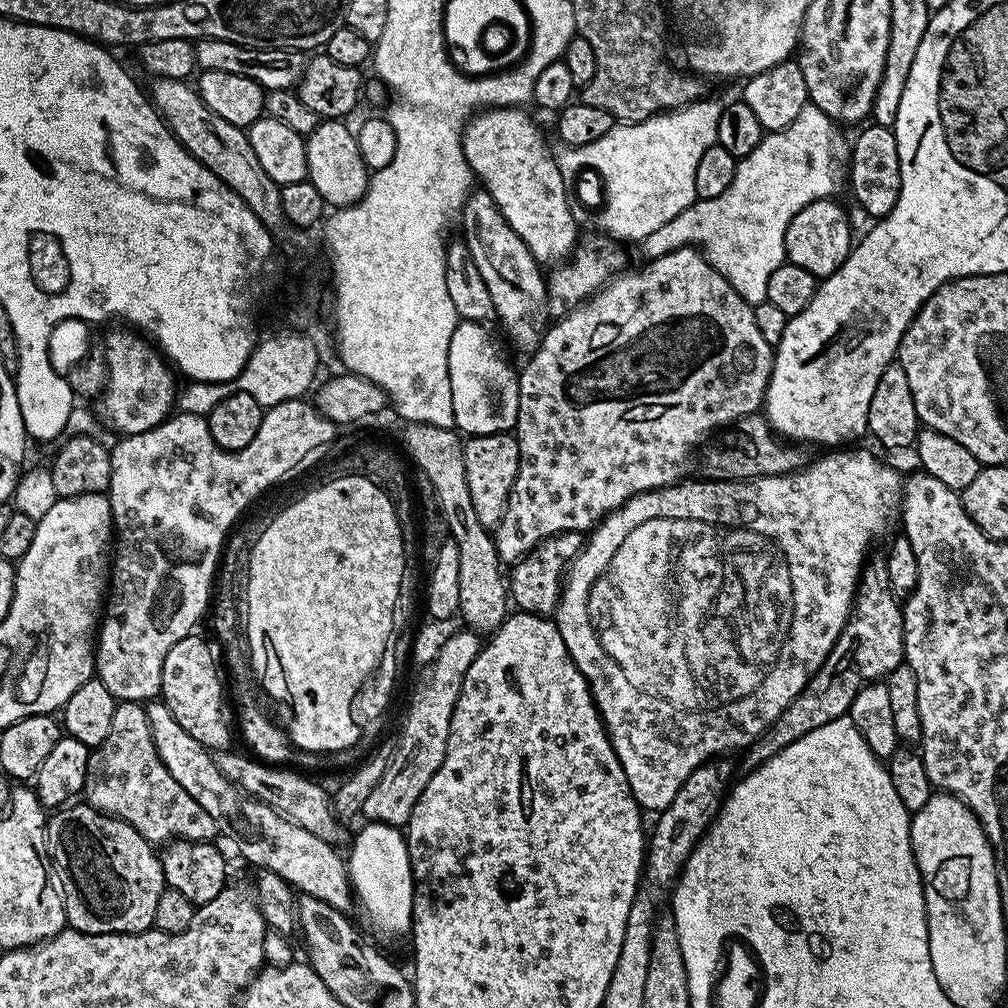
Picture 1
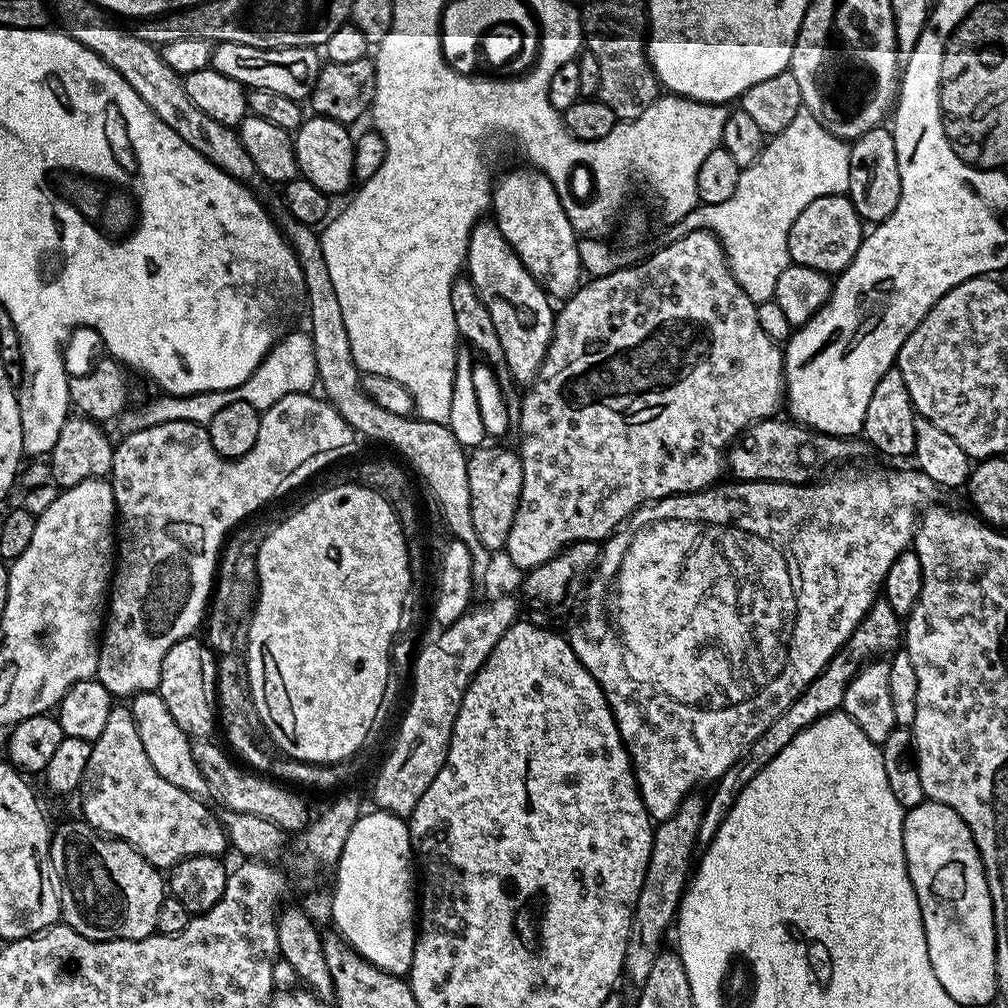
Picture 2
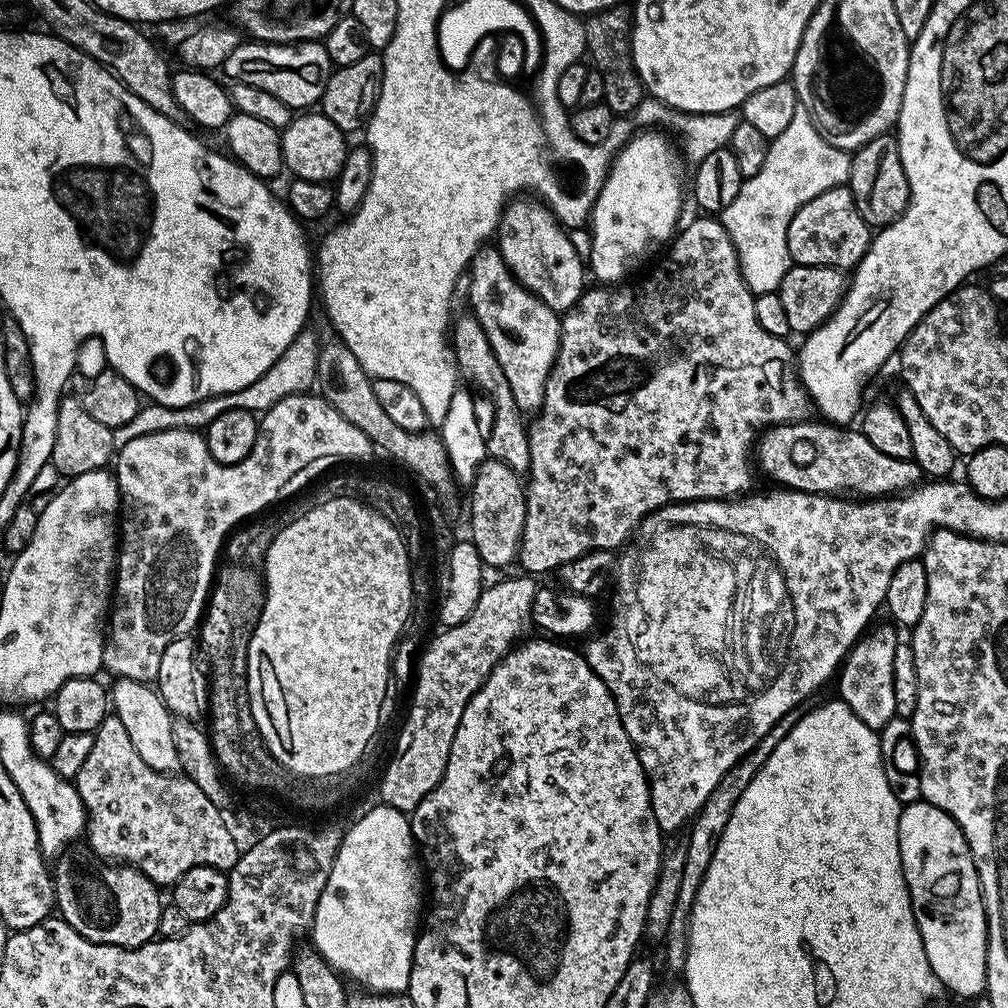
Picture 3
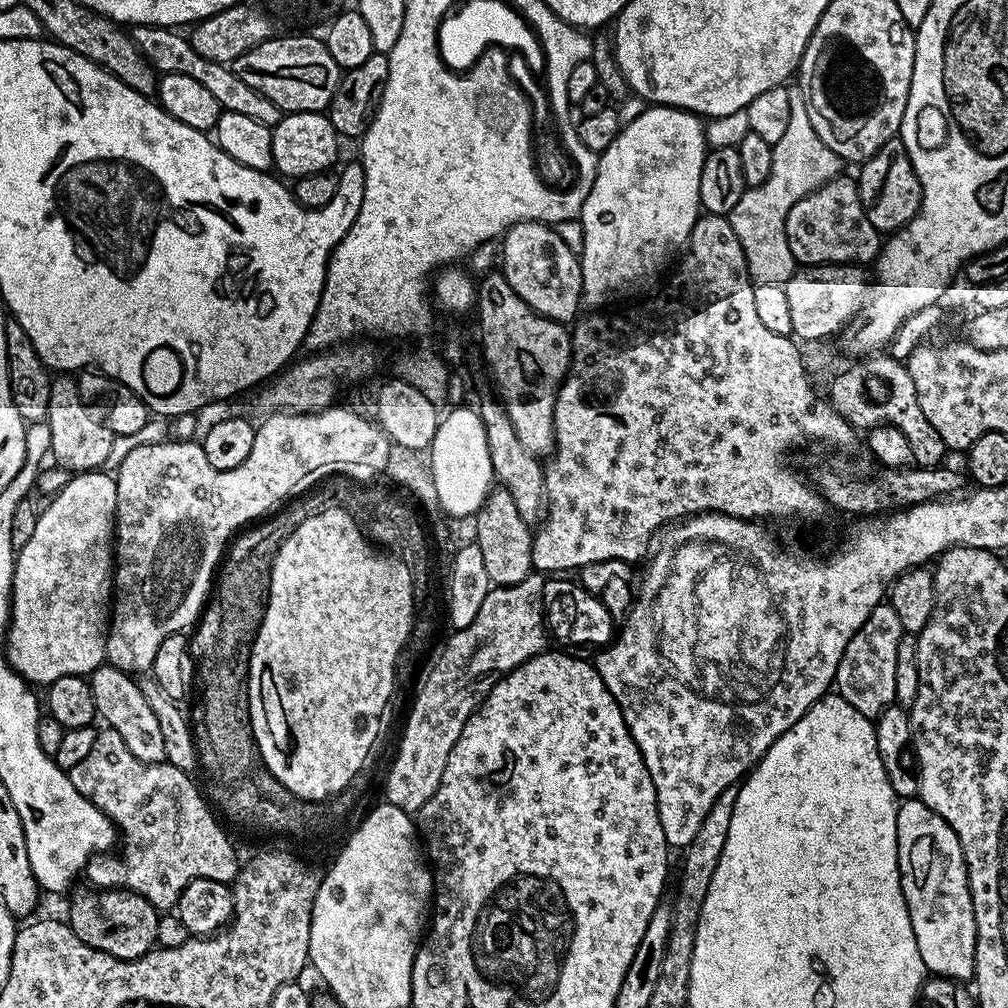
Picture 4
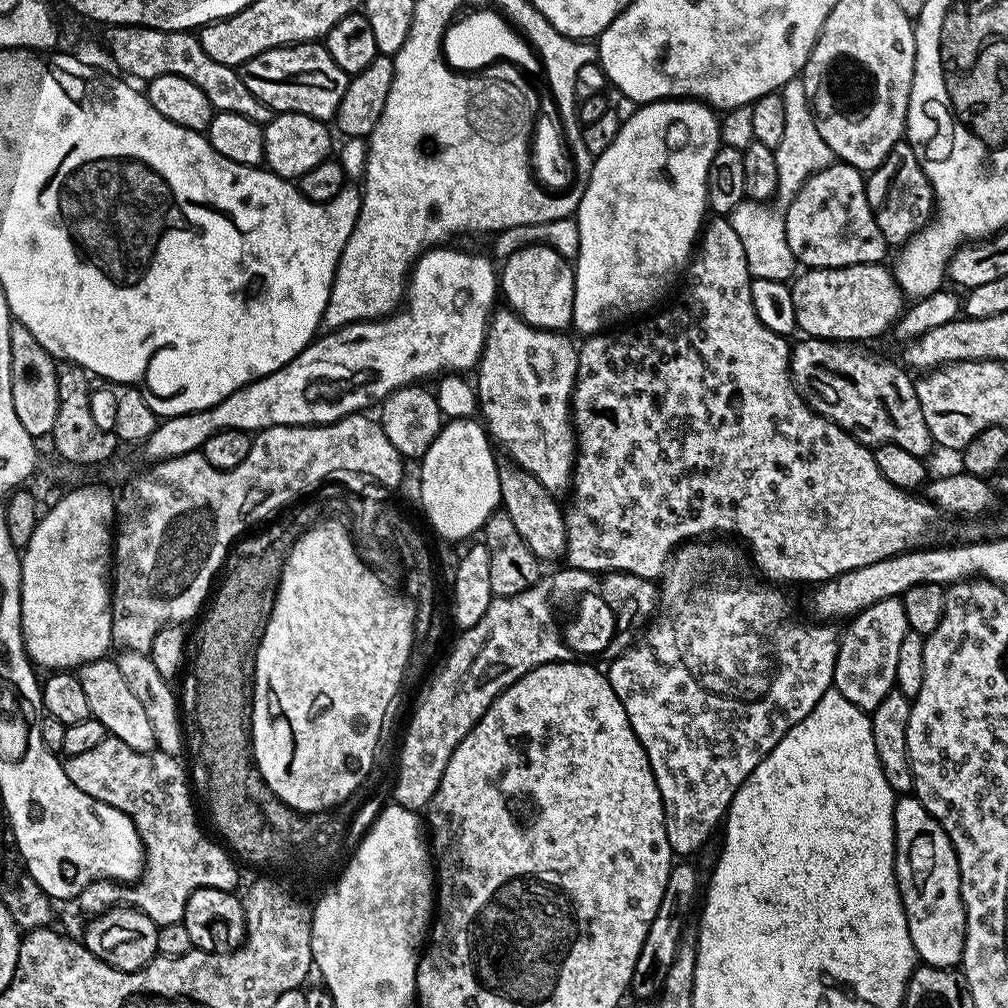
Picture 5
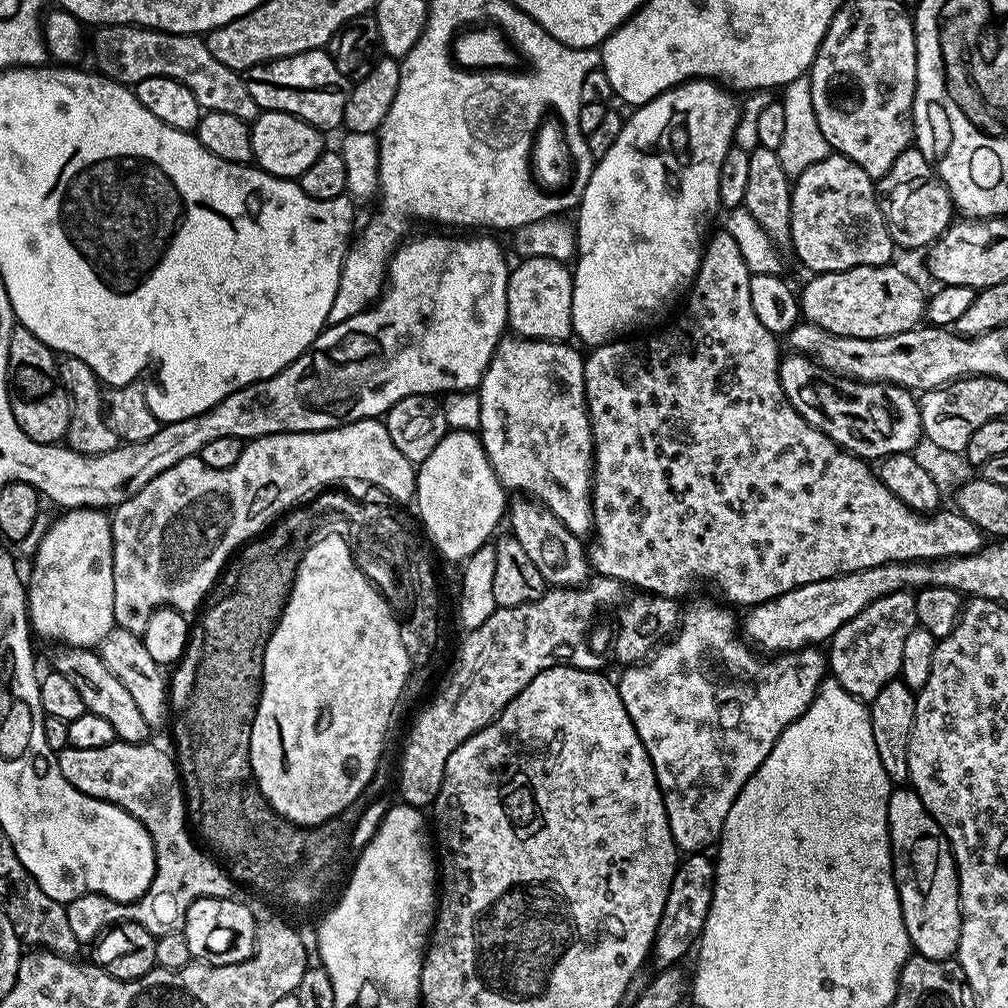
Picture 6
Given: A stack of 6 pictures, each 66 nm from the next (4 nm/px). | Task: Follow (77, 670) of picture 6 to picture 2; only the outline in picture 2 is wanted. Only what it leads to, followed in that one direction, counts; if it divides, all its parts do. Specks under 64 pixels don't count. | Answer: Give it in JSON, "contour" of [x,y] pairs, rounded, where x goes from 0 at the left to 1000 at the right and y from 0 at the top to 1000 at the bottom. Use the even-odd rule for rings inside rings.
{"contour":[[[158,686],[138,687],[130,691],[131,711],[137,724],[137,732],[141,732],[141,744],[145,744],[145,752],[149,752],[149,760],[165,772],[165,776],[177,780],[177,784],[189,786],[199,792],[207,789],[204,772],[196,764],[196,756],[192,756],[188,731],[173,716],[173,708],[165,704],[165,696],[161,696]]]}

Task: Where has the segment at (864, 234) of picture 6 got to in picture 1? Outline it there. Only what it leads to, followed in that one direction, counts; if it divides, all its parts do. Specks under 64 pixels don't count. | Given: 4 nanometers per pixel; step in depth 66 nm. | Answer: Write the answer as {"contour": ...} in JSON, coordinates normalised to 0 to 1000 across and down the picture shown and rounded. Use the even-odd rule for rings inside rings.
{"contour":[[[828,197],[809,198],[804,200],[784,220],[780,228],[780,240],[778,241],[778,253],[781,261],[788,264],[796,264],[796,268],[804,268],[811,276],[816,276],[827,272],[831,264],[845,249],[847,245],[847,233],[845,234],[845,222],[837,211],[833,202],[828,202]]]}

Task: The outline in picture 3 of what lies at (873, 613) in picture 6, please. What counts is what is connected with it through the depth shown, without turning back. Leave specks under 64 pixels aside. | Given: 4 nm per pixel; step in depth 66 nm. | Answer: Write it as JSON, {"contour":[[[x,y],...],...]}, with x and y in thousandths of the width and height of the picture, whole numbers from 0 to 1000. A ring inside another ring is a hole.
{"contour":[[[884,618],[871,619],[862,622],[850,635],[849,640],[838,651],[831,667],[832,693],[836,694],[839,700],[843,700],[843,704],[847,704],[847,708],[851,708],[851,712],[855,712],[859,720],[870,724],[890,713],[887,696],[887,645],[891,638],[890,624]]]}

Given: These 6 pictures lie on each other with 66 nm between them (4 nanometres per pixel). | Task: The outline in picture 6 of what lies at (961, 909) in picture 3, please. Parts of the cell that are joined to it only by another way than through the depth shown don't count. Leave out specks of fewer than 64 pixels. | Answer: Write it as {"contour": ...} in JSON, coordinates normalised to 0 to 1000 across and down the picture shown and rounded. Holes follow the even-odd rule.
{"contour":[[[904,780],[886,781],[881,793],[881,830],[885,836],[885,866],[889,869],[889,881],[893,885],[895,911],[899,919],[899,927],[903,931],[906,941],[912,947],[919,950],[927,950],[928,952],[938,952],[947,949],[950,931],[952,930],[952,876],[948,870],[948,852],[944,849],[944,840],[940,837],[940,832],[938,831],[937,825],[931,819],[931,815],[921,807],[919,800],[915,800],[915,792],[911,792],[911,788]]]}

